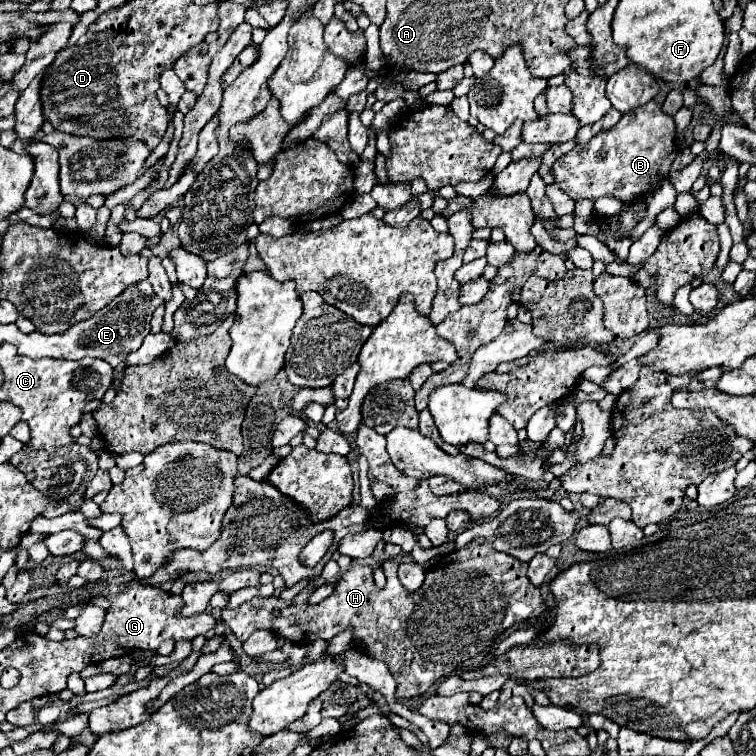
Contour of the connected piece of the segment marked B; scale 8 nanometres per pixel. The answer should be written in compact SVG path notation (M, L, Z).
M650 100L648 104L622 114L614 128L598 132L586 146L576 146L572 152L560 156L554 162L552 172L560 190L564 190L572 200L614 196L632 204L636 196L648 194L654 186L668 178L670 166L678 154L674 140L674 120L666 116L654 100Z

